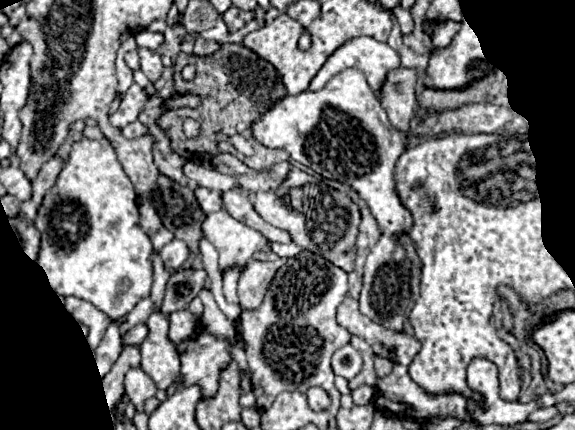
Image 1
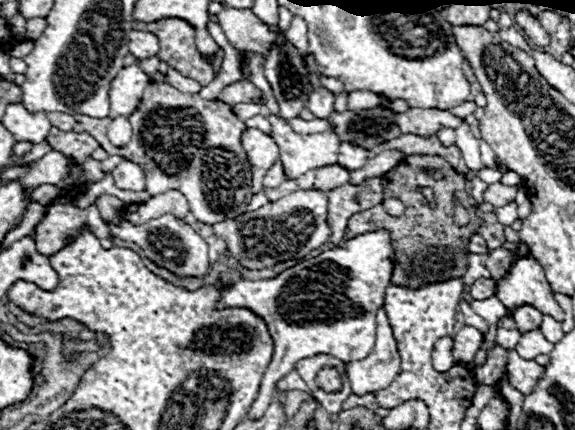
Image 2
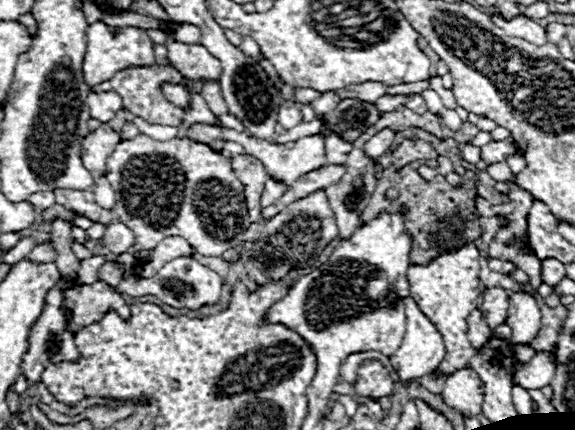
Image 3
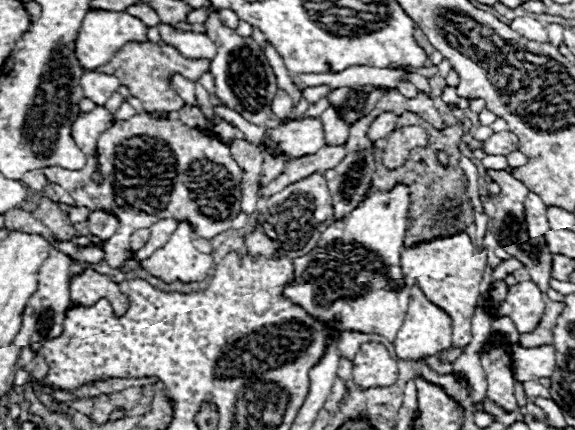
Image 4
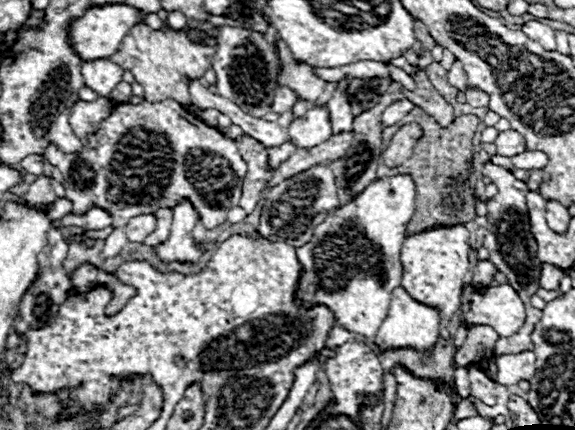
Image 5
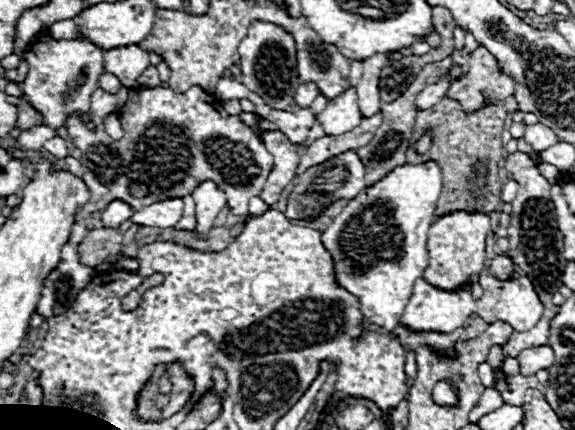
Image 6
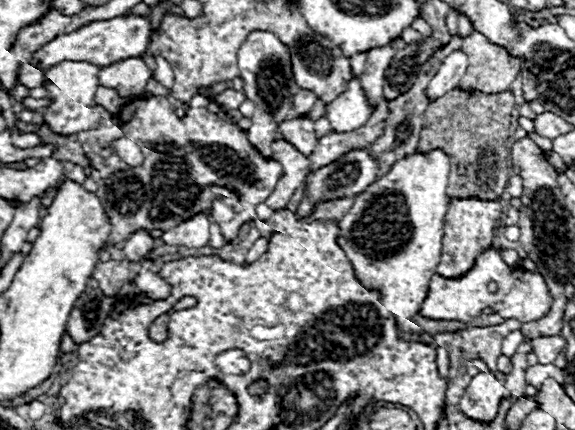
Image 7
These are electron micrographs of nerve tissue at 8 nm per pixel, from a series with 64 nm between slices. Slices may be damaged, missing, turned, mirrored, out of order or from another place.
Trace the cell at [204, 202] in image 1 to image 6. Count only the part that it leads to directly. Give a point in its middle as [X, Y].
[369, 89]

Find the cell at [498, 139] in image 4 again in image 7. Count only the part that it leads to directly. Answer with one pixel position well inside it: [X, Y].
[550, 126]

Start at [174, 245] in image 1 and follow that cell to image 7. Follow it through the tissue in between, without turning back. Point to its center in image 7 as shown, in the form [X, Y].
[306, 100]

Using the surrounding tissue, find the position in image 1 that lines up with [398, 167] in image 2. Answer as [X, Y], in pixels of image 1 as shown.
[183, 155]

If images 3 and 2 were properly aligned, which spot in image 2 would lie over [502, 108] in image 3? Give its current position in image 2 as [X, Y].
[525, 154]

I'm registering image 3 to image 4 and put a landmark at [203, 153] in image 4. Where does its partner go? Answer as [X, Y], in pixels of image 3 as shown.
[209, 169]

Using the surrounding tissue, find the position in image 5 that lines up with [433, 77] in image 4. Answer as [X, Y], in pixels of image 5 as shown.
[436, 75]

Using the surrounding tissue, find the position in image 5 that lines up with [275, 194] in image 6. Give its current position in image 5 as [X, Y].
[252, 205]

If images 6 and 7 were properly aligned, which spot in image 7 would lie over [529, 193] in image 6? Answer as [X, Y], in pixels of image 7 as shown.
[536, 183]

